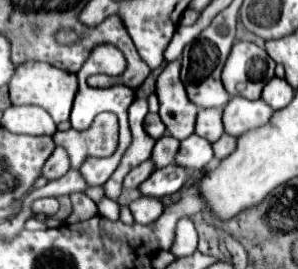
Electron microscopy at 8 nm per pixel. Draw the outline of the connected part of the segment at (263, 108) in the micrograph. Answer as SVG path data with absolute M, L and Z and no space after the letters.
M231 97L223 109L223 127L225 133L239 137L253 127L265 125L271 115L273 109L263 99L249 101L245 97Z

